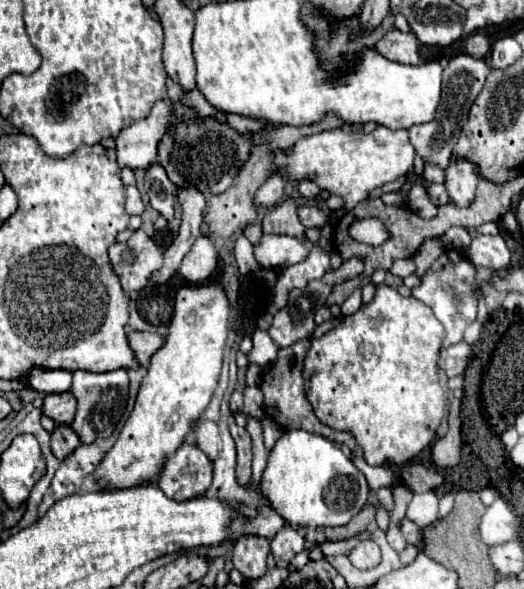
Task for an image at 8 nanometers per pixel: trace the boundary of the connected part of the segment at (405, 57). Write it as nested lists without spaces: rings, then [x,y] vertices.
[[[392,29],[376,43],[376,51],[396,63],[420,63],[420,43],[414,33],[402,33],[398,29]]]

